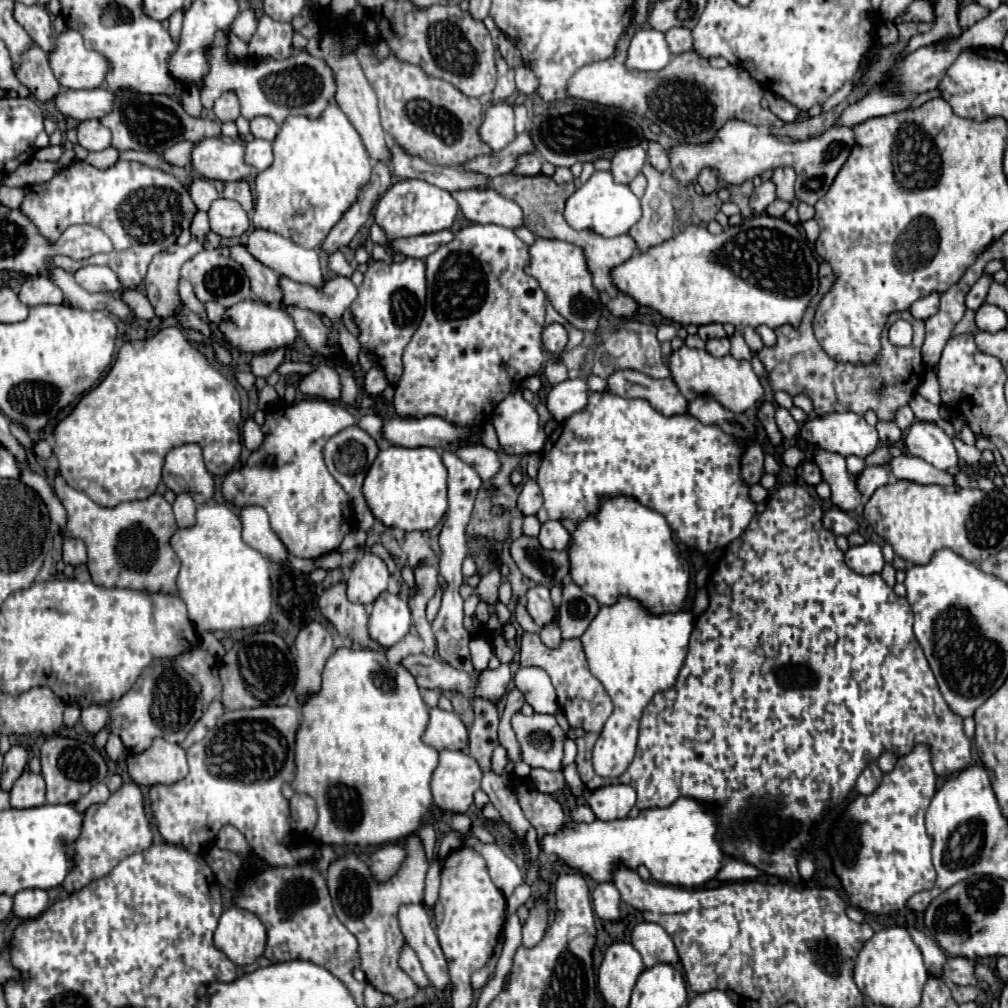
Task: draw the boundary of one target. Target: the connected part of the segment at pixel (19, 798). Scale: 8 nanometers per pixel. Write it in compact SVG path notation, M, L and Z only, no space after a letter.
M24 770L10 790L10 804L14 808L34 808L46 804L46 786L42 776Z

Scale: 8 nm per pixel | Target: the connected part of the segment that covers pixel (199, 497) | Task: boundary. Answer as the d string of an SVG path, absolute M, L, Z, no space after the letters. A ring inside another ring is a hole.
M184 444L168 452L162 482L176 494L190 492L196 504L214 498L214 476L206 470L198 444Z

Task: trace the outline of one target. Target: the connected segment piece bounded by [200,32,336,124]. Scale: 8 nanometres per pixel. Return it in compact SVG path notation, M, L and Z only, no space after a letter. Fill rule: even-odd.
M218 32L210 48L210 72L204 78L204 88L200 92L202 106L212 108L214 100L228 90L234 90L238 94L242 116L246 120L252 120L256 116L270 116L272 120L276 120L276 124L282 124L288 116L318 118L334 100L336 80L326 60L314 58L306 50L296 52L286 60L230 62L226 58L226 34Z

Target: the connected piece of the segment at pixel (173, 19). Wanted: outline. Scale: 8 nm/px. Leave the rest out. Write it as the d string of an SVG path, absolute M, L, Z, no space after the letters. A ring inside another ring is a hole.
M180 10L180 12L174 12L170 18L168 18L168 22L170 22L170 26L168 26L168 30L170 30L170 34L174 36L174 40L178 40L180 38L180 28L182 28L182 16L184 16L184 12Z

